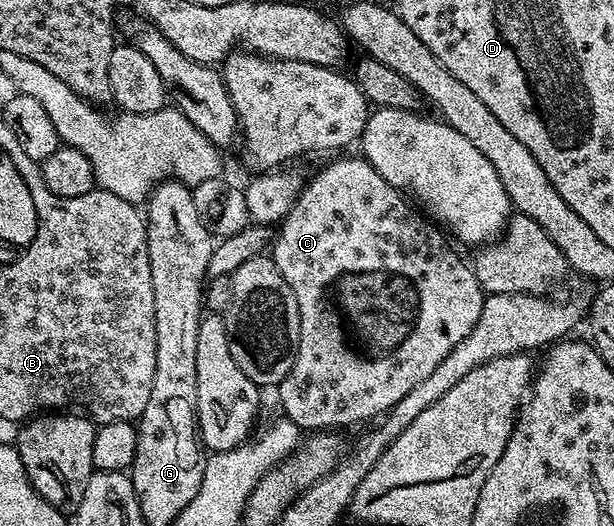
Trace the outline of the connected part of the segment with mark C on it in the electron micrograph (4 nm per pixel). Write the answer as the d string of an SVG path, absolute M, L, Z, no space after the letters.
M363 157L336 159L333 163L326 164L309 183L307 180L303 184L300 196L296 198L296 204L279 224L280 232L277 235L275 232L271 240L270 257L274 265L278 265L278 273L286 277L286 285L294 289L294 301L298 301L300 314L298 349L290 373L278 384L278 392L280 391L280 407L284 410L281 411L283 418L298 425L301 432L332 433L340 429L336 427L352 427L355 423L364 423L367 419L374 418L375 415L383 416L398 401L402 401L402 397L406 397L410 389L414 389L414 385L422 385L422 381L426 381L426 377L430 377L430 373L434 373L434 369L438 369L438 365L446 361L446 357L467 337L470 329L474 329L482 313L486 292L481 289L471 266L467 262L464 264L452 252L451 245L444 240L445 232L429 222L419 210L411 211L407 201L409 202L401 192L391 187L369 165L367 159Z

